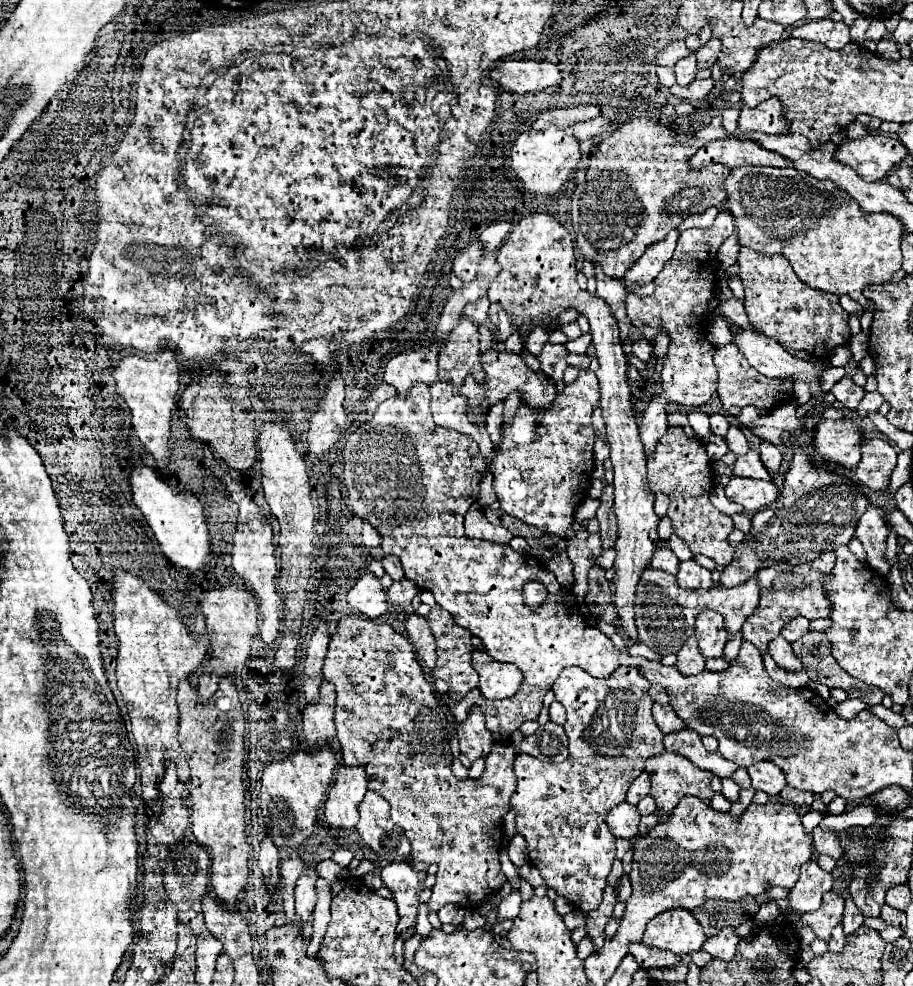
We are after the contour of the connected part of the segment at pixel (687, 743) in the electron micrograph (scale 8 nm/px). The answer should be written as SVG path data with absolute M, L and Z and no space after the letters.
M683 729L683 731L677 731L677 733L665 735L665 749L687 757L697 767L701 767L705 771L711 771L719 779L731 777L733 771L737 769L737 765L733 761L723 759L719 753L709 753L703 747L701 737L695 731L691 731L691 729Z

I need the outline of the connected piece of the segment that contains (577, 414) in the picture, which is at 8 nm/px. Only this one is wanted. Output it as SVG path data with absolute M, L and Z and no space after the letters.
M583 369L579 377L571 385L567 385L561 395L557 395L549 411L527 411L527 407L519 407L513 421L501 427L503 441L501 447L495 451L491 471L495 475L493 489L497 493L501 509L507 515L513 515L527 525L533 525L551 535L559 535L563 539L571 533L569 529L573 525L573 509L585 499L595 467L595 431L591 425L591 413L595 407L599 407L599 383L591 369Z

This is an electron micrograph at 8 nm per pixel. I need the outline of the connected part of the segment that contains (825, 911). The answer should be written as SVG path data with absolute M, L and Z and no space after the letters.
M835 891L825 893L823 897L823 905L813 911L813 913L803 913L799 921L795 921L795 931L799 931L803 925L809 925L819 939L829 941L831 939L831 931L837 923L841 923L843 917L843 907L845 907L845 899L841 895L837 895Z

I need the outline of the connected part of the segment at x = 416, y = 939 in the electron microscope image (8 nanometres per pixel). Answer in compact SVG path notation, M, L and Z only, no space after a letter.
M413 935L411 939L407 939L405 941L405 947L403 947L403 951L405 951L405 967L415 967L415 963L413 963L413 953L417 951L417 947L421 945L421 941L423 941L423 937L421 935Z

